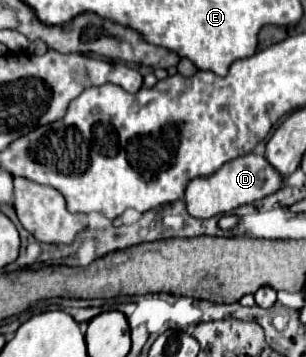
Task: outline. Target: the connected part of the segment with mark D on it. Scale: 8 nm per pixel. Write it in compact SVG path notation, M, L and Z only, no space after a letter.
M247 153L233 161L227 161L219 167L211 177L195 177L189 181L185 189L185 205L187 213L195 219L211 219L221 213L231 213L233 209L259 201L271 193L275 193L283 185L281 175L267 163L263 155Z

